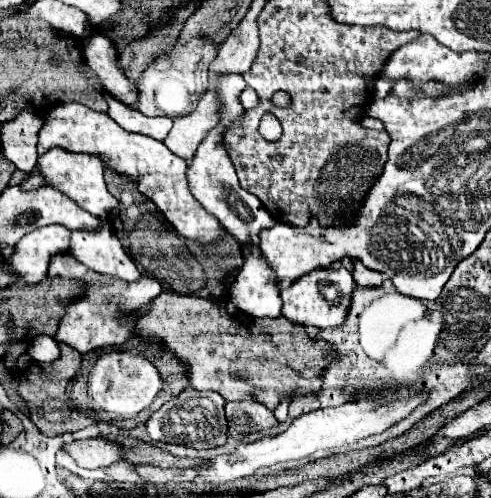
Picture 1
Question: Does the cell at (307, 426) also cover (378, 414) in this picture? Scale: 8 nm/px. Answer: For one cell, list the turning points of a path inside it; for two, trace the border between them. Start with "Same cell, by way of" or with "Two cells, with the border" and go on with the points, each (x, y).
Same cell, by way of (343, 421)

